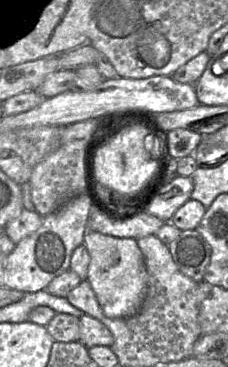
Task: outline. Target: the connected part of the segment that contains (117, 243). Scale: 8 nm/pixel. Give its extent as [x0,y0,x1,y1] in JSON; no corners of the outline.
[83,230,147,319]

